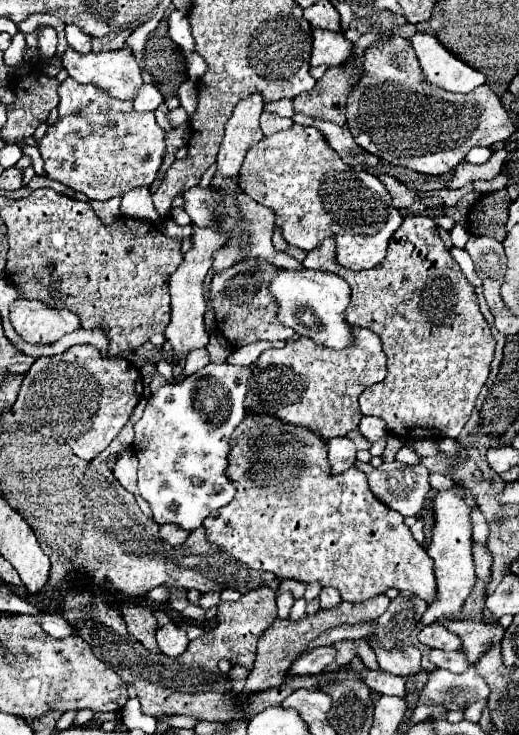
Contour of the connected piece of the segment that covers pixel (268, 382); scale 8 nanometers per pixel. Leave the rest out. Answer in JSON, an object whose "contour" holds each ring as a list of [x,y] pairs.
{"contour":[[[352,326],[354,342],[346,346],[346,350],[330,350],[326,346],[318,346],[312,338],[298,338],[296,342],[288,342],[282,350],[266,350],[260,354],[260,358],[250,366],[252,376],[248,382],[248,394],[246,394],[246,414],[270,414],[282,420],[284,424],[292,426],[304,426],[310,432],[316,432],[324,438],[324,442],[330,442],[332,438],[346,436],[348,432],[358,428],[358,422],[362,418],[362,412],[358,408],[358,396],[368,386],[382,382],[386,376],[386,354],[382,350],[380,338],[360,326]]]}

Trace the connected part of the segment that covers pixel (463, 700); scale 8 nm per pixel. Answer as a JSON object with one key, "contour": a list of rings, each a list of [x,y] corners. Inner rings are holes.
{"contour":[[[470,666],[464,674],[452,674],[448,670],[436,668],[422,690],[422,700],[444,704],[448,710],[454,710],[456,704],[456,710],[460,710],[480,698],[488,698],[488,694],[490,688],[482,676],[476,674],[474,666]]]}

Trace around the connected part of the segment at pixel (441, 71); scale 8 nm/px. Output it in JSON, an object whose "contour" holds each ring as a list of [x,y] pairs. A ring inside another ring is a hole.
{"contour":[[[416,32],[410,42],[424,72],[424,78],[432,86],[438,86],[448,92],[466,94],[484,84],[482,72],[468,68],[462,60],[446,52],[446,48],[442,48],[432,34]]]}

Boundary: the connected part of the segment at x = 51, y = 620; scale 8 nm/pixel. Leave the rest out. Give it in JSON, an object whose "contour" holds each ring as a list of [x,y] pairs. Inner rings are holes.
{"contour":[[[38,612],[34,618],[44,626],[44,630],[46,630],[48,634],[52,634],[52,636],[56,636],[56,638],[66,638],[66,636],[74,634],[74,632],[72,632],[72,626],[70,626],[59,613]]]}

